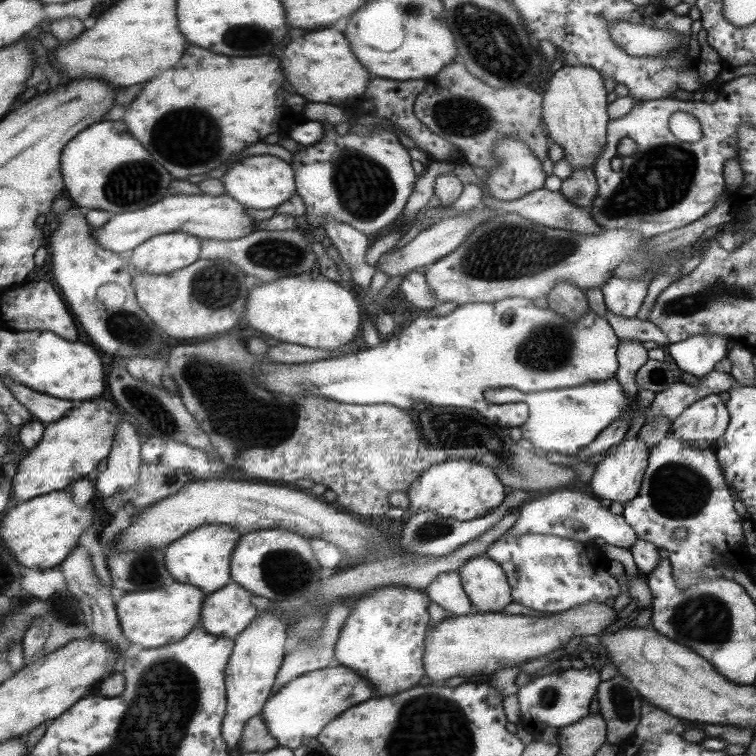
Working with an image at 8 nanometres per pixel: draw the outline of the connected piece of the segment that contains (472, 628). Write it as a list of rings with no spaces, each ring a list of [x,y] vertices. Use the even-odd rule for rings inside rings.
[[[592,601],[590,603],[586,603],[578,607],[570,608],[568,609],[568,611],[562,611],[562,612],[550,614],[550,617],[541,617],[541,618],[532,617],[530,615],[516,615],[516,614],[512,615],[506,612],[482,613],[482,612],[475,612],[475,611],[470,614],[464,614],[464,616],[452,616],[452,618],[446,617],[440,623],[432,626],[432,630],[428,632],[428,635],[426,636],[426,640],[424,640],[424,668],[427,668],[427,672],[428,672],[427,676],[429,677],[430,682],[432,682],[432,680],[448,680],[448,678],[460,678],[460,676],[468,676],[468,679],[474,679],[474,678],[470,678],[470,676],[488,676],[490,674],[494,674],[494,672],[496,672],[496,670],[500,670],[500,668],[505,668],[506,666],[521,666],[522,664],[526,664],[527,662],[532,661],[535,658],[540,658],[540,656],[546,656],[546,654],[550,654],[550,652],[554,652],[554,650],[556,650],[557,648],[561,648],[561,646],[564,647],[566,644],[568,644],[568,642],[570,642],[570,639],[574,638],[575,636],[583,637],[583,636],[588,636],[589,634],[599,634],[599,633],[606,632],[610,628],[615,627],[614,618],[616,618],[616,614],[617,614],[616,610],[610,603],[596,603],[596,601]]]

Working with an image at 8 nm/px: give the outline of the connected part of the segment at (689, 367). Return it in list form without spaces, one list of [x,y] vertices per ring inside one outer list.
[[[707,334],[670,343],[665,350],[674,367],[699,379],[712,372],[714,366],[727,356],[727,348],[733,341],[735,338]]]

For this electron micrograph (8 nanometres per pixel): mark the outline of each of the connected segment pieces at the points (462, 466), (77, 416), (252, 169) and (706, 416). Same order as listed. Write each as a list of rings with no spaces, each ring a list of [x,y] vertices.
[[[447,458],[444,462],[428,467],[428,470],[411,485],[407,494],[410,505],[405,510],[402,521],[406,523],[412,514],[426,510],[454,520],[483,518],[504,502],[504,494],[504,486],[493,468],[482,463]]]
[[[100,398],[86,401],[79,408],[68,410],[66,416],[58,422],[45,425],[42,440],[20,461],[18,471],[12,479],[12,503],[65,491],[75,480],[87,477],[101,460],[110,456],[120,421],[124,420],[114,402]]]
[[[248,156],[246,164],[244,164],[244,160],[238,162],[236,166],[232,166],[230,174],[226,172],[221,180],[228,196],[234,197],[246,208],[257,210],[276,209],[298,190],[295,170],[290,163],[280,160],[280,158],[274,158],[274,156]]]
[[[718,394],[704,396],[692,403],[671,424],[669,436],[683,441],[709,440],[714,444],[726,432],[728,411]]]

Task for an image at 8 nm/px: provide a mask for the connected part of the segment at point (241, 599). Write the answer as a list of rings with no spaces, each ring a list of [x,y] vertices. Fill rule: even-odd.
[[[228,583],[226,587],[206,595],[202,628],[212,636],[235,639],[256,620],[252,594],[243,585]]]

